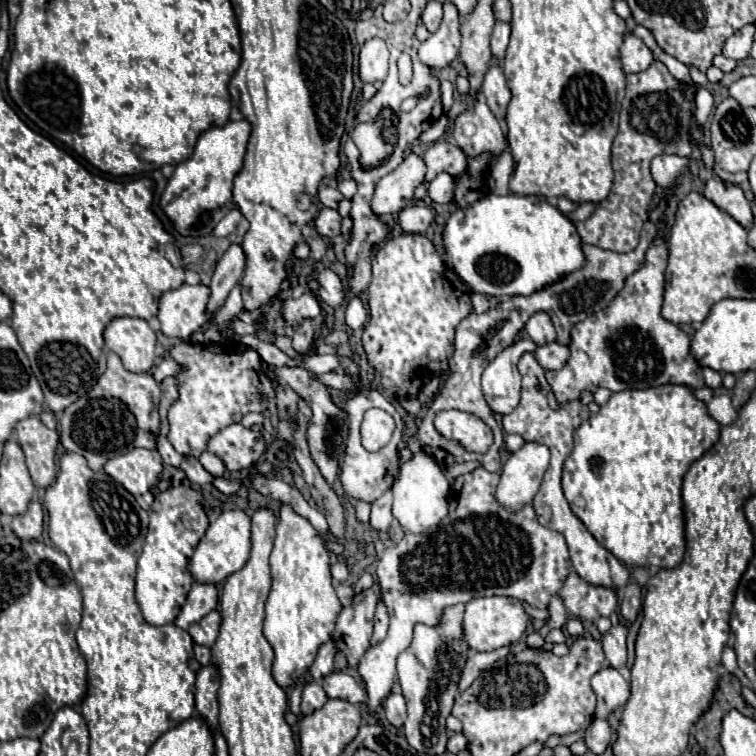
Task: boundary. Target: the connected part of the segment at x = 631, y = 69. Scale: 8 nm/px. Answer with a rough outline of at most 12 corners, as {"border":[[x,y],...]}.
{"border":[[626,34],[620,48],[624,72],[636,74],[654,54],[640,38]]}

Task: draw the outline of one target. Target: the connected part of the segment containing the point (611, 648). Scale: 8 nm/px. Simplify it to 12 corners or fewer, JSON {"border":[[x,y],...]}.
{"border":[[612,626],[602,636],[610,666],[626,664],[626,626]]}

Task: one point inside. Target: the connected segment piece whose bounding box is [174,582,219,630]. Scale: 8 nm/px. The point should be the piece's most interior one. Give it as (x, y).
(203, 597)

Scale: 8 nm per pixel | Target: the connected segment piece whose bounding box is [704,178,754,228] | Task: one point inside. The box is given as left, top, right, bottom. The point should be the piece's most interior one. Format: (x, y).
(728, 197)

